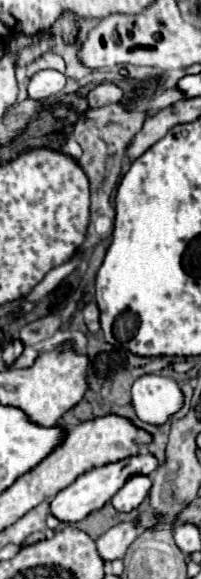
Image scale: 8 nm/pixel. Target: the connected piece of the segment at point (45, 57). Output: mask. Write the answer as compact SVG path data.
M46 52L46 54L42 54L38 60L34 60L32 64L26 66L26 74L28 74L28 78L30 78L30 76L34 76L36 72L46 70L46 68L64 72L64 60L62 60L58 54L54 54L54 52Z

